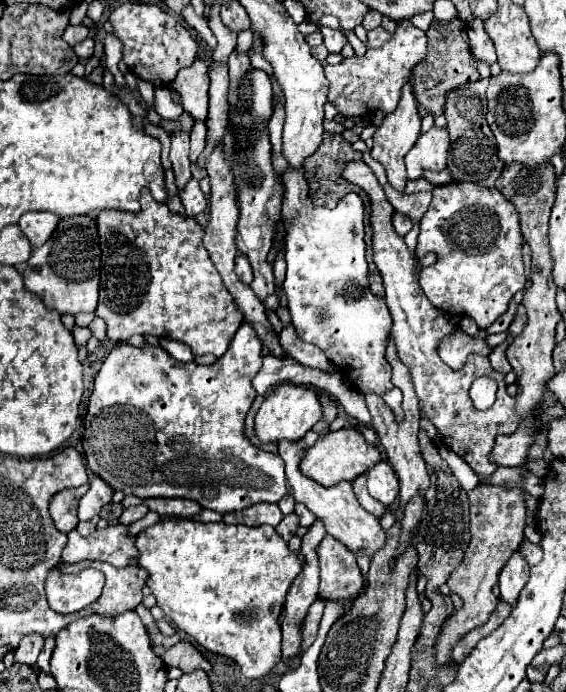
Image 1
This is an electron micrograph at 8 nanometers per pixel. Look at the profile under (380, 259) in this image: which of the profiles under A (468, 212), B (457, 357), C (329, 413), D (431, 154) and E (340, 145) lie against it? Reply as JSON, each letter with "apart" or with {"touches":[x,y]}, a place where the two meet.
{"A":{"touches":[428,298]},"B":{"touches":[465,359]},"C":"apart","D":"apart","E":{"touches":[349,181]}}

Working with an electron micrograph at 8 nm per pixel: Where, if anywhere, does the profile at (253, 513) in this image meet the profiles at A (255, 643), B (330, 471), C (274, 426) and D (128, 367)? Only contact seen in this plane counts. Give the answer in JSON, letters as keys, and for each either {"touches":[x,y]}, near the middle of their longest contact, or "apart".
{"A":{"touches":[247,525]},"B":"apart","C":"apart","D":{"touches":[251,505]}}

